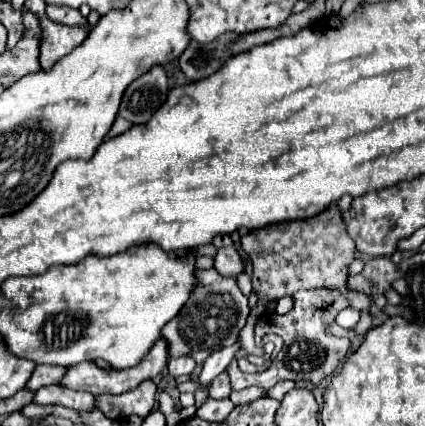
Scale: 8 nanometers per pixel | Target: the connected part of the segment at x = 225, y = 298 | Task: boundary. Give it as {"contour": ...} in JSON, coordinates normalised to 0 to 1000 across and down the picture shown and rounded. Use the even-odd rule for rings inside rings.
{"contour":[[[504,631],[461,636],[456,646],[461,674],[452,683],[447,711],[438,711],[400,758],[391,758],[391,768],[381,772],[381,791],[395,805],[400,838],[442,833],[461,852],[480,852],[494,838],[494,829],[555,805],[560,782],[579,763],[588,725],[579,697],[569,692],[551,655],[522,655],[522,646],[513,646],[513,636]]]}

